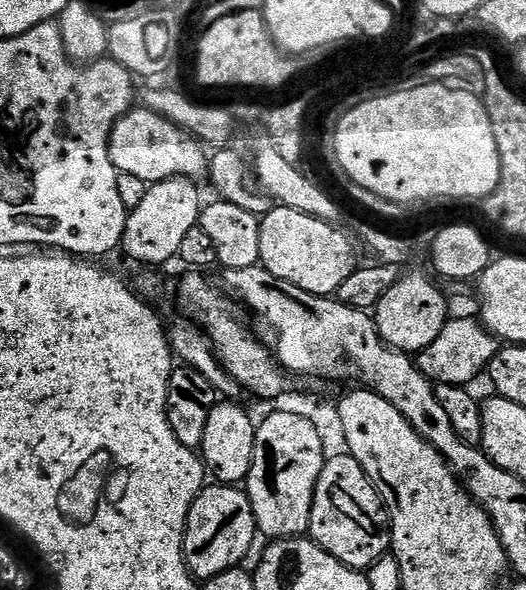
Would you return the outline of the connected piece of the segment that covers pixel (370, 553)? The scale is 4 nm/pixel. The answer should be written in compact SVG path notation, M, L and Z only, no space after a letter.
M348 452L327 457L314 489L308 534L333 558L359 572L369 571L376 560L391 553L390 511L384 508L377 488L370 483L362 465Z

